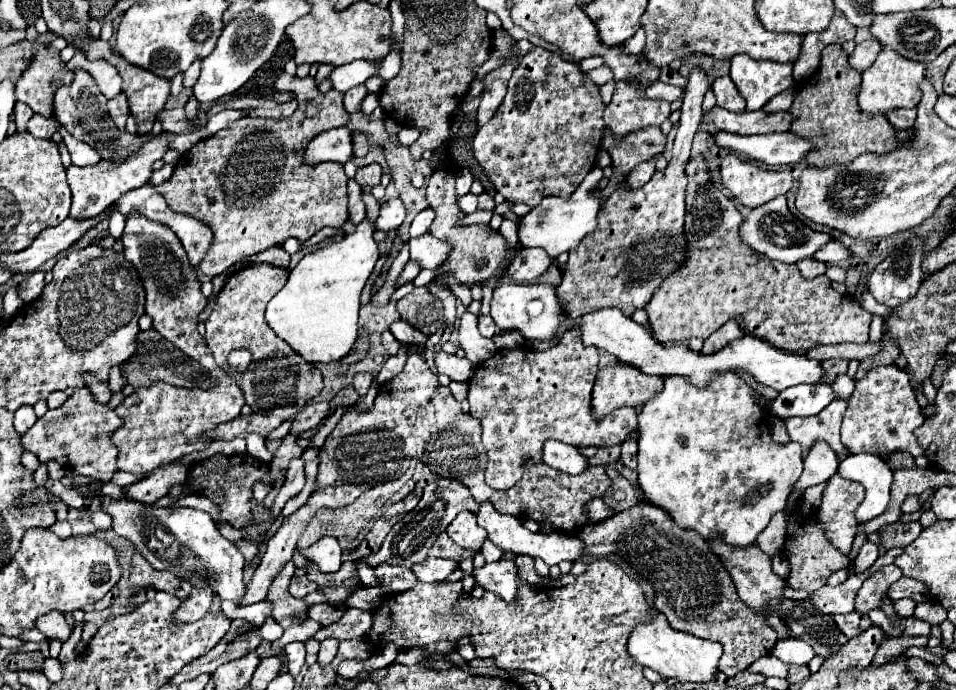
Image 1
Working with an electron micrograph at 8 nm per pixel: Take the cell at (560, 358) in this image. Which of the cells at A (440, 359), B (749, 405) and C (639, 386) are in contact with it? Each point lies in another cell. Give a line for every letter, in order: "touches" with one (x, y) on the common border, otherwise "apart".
A: touches (472, 373)
B: touches (637, 422)
C: touches (612, 411)

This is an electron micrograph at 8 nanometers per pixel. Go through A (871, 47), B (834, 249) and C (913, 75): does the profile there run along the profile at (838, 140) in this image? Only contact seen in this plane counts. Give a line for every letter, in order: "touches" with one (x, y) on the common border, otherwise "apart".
A: touches (851, 65)
B: apart
C: touches (859, 104)

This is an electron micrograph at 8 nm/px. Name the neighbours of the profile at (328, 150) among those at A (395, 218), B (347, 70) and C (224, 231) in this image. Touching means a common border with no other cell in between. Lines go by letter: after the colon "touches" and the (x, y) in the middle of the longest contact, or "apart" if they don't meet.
A: apart
B: apart
C: touches (324, 161)

